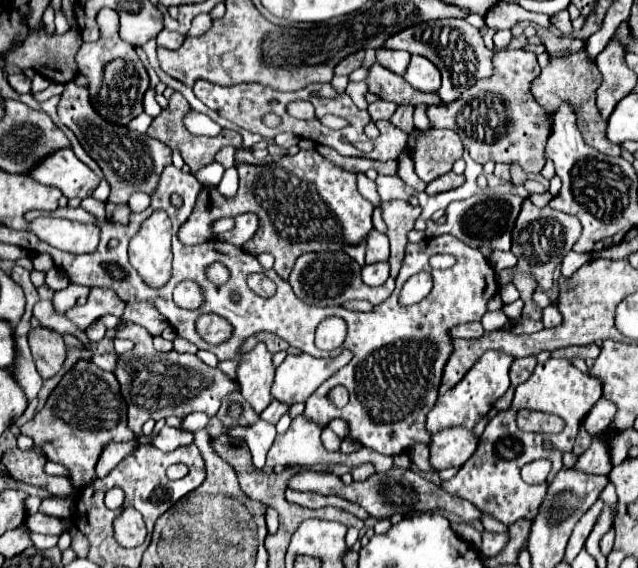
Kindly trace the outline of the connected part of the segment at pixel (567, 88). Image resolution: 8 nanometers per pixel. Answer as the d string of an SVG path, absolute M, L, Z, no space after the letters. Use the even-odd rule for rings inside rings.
M583 48L569 56L569 58L551 58L549 66L541 70L539 78L533 80L531 84L531 92L535 96L535 100L553 116L557 110L559 110L559 104L563 100L569 100L575 108L575 114L577 114L577 126L585 138L585 142L593 148L597 148L599 152L603 154L609 154L609 156L619 156L621 150L617 144L609 142L607 140L607 120L603 122L597 106L595 106L595 90L601 86L601 74L595 66L595 62L587 62L587 54L583 54Z

